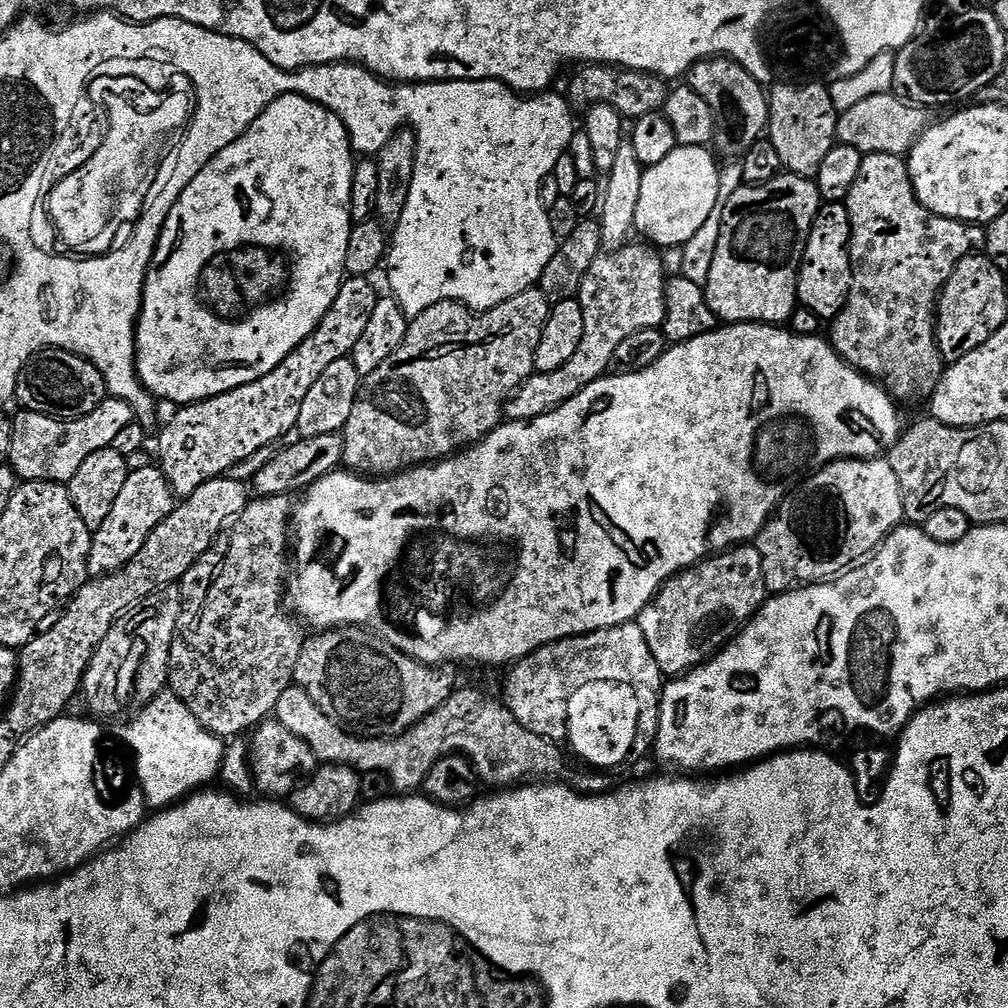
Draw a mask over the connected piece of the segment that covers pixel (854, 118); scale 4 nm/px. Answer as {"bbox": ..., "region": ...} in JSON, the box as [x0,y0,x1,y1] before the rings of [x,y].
{"bbox":[836,92,930,156],"region":[[[883,92],[870,98],[862,98],[857,104],[849,103],[848,108],[836,117],[836,139],[842,145],[853,148],[859,154],[894,154],[904,156],[916,145],[916,139],[929,127],[930,119],[923,107],[901,100],[895,94]]]}

